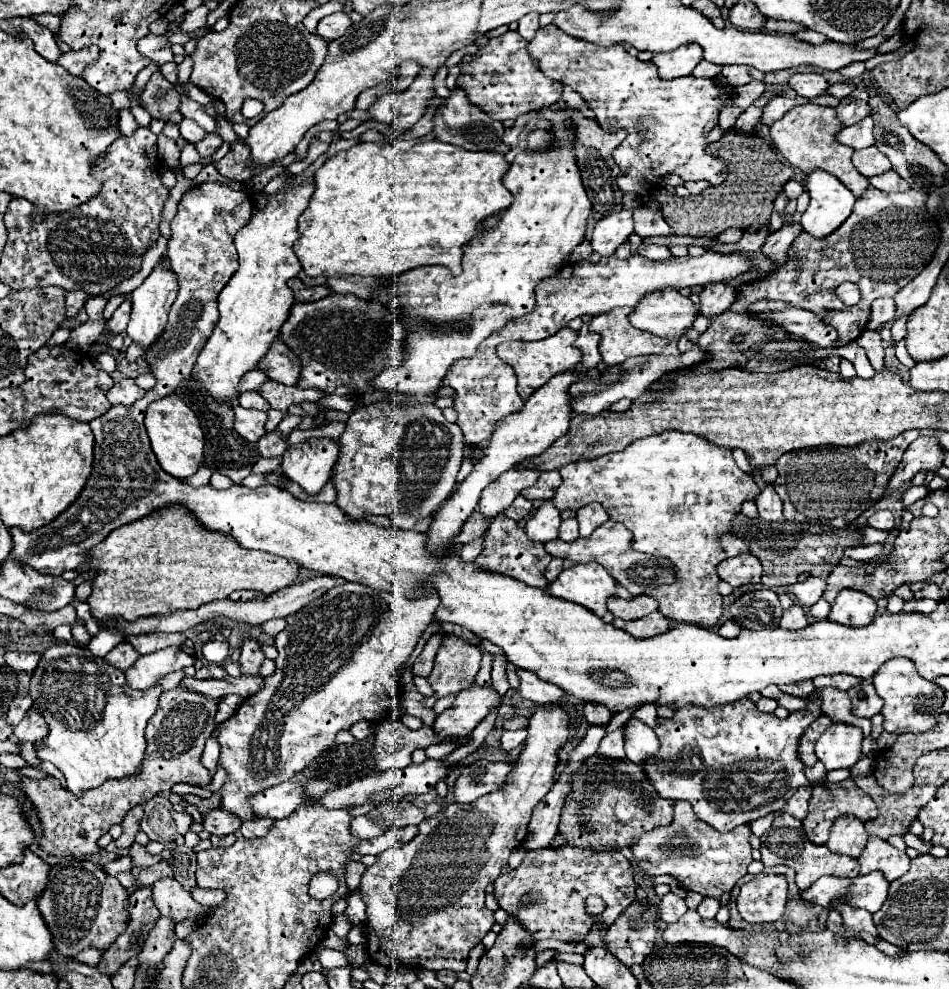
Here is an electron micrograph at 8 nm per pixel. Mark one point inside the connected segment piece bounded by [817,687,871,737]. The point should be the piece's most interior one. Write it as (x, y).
(836, 704)

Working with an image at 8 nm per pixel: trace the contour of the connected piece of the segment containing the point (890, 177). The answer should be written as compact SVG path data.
M885 171L883 175L869 177L869 183L881 191L907 191L909 183L903 181L895 171Z

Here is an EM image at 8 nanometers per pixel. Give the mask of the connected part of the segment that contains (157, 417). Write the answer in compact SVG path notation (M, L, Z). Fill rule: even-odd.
M171 393L171 395L167 395L167 397L159 399L159 401L153 401L147 407L145 429L149 433L151 447L153 447L153 453L157 455L159 465L167 473L171 473L173 477L187 479L203 463L203 445L205 445L203 429L199 425L197 415L175 393Z

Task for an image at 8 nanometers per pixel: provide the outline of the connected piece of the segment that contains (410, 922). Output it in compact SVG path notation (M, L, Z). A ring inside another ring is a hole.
M549 705L547 711L535 711L529 719L527 733L521 753L511 765L511 775L507 775L507 783L499 787L499 791L487 793L469 805L451 803L439 815L423 819L423 823L419 823L419 835L413 841L405 847L391 847L381 853L379 861L363 873L361 889L367 905L367 951L377 965L393 967L399 963L413 963L429 971L453 969L461 973L467 967L473 945L491 931L495 915L485 907L485 887L497 879L511 851L523 843L533 807L555 783L559 751L573 733L569 709L565 705Z

